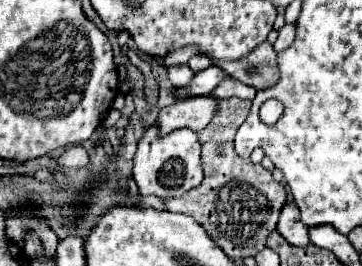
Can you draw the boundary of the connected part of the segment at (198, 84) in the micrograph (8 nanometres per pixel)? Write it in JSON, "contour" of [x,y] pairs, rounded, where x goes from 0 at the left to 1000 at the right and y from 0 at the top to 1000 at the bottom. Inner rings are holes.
{"contour":[[[575,252],[552,274],[536,282],[536,297],[508,320],[508,327],[492,327],[486,335],[486,372],[514,372],[514,365],[536,365],[536,357],[580,357],[580,342],[619,297],[624,282],[608,267],[608,252]]]}

